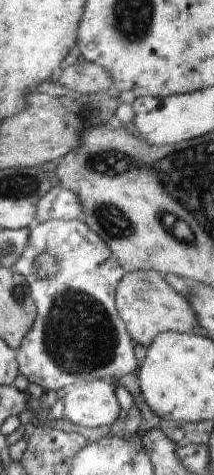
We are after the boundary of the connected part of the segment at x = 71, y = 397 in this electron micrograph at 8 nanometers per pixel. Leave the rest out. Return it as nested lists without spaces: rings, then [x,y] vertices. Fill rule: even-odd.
[[[105,379],[70,387],[62,400],[65,404],[64,418],[86,428],[110,427],[121,416],[122,408],[116,398],[115,385]]]

